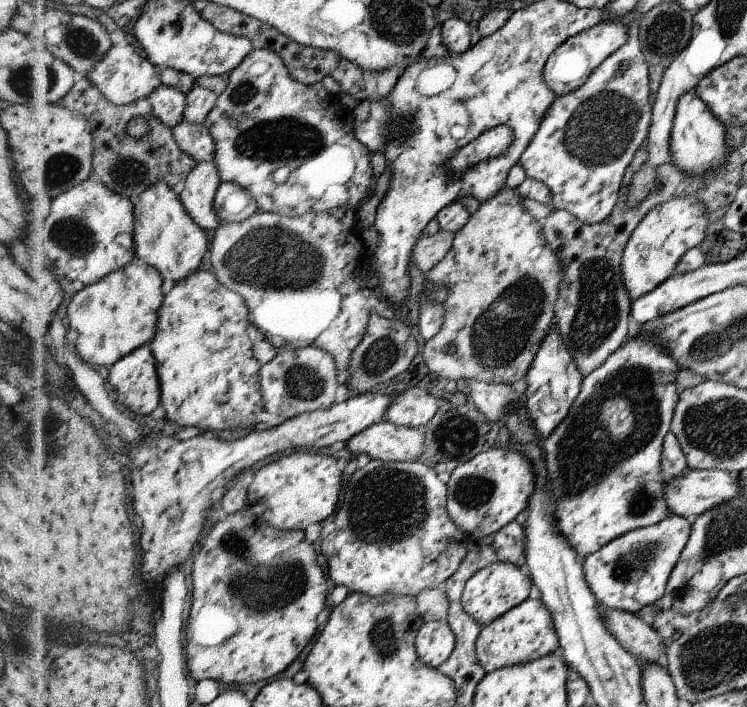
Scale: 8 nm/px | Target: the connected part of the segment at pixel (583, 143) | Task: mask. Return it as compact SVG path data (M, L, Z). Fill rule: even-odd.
M634 12L627 19L629 39L614 54L597 66L588 80L576 90L554 99L542 119L536 138L521 156L520 163L528 177L539 180L548 186L553 194L553 208L573 213L584 224L601 223L613 214L617 206L622 179L635 152L644 142L650 128L650 78L648 64L644 62L643 50L638 44L640 13Z

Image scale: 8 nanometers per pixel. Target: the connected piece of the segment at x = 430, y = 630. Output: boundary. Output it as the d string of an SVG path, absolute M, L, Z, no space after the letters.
M446 619L423 623L417 636L417 658L432 668L446 663L456 648L456 634Z

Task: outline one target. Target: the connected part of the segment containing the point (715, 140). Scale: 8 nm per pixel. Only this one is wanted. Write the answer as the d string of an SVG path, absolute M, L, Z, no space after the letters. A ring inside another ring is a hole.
M694 90L687 92L677 104L669 144L670 164L689 177L704 177L716 173L727 164L728 154L731 152L725 141L727 129Z

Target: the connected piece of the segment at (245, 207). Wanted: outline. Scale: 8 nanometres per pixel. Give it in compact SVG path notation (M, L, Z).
M223 182L219 188L215 205L221 218L221 224L244 222L261 210L256 197L238 183Z

